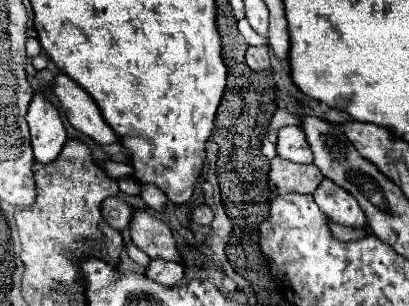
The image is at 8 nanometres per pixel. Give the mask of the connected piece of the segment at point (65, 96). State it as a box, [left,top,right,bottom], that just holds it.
[52,74,116,144]

